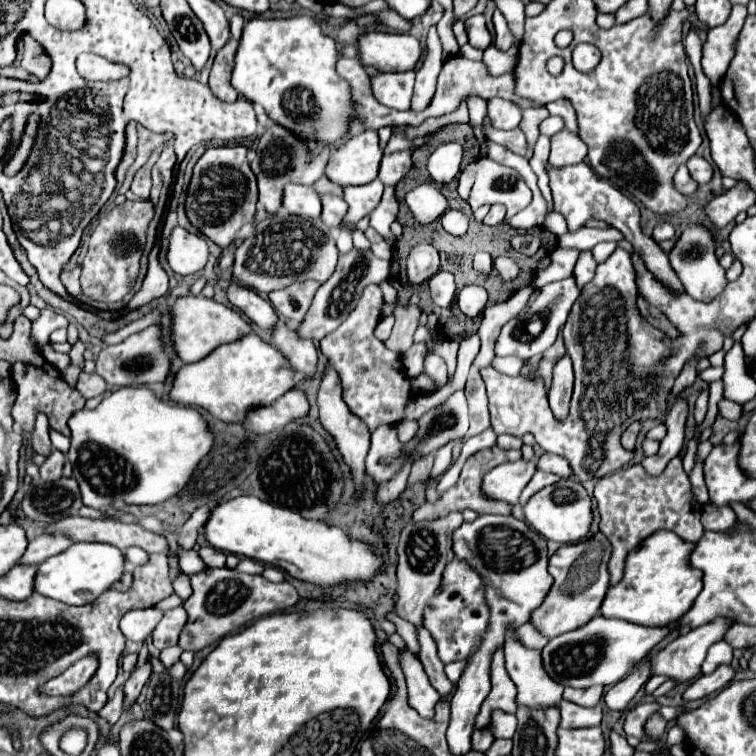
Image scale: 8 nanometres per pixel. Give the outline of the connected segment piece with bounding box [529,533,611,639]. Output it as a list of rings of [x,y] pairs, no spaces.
[[[603,533],[577,543],[577,545],[561,545],[557,553],[549,559],[549,573],[555,577],[547,599],[531,613],[531,623],[553,639],[567,631],[575,631],[589,623],[589,619],[599,615],[599,605],[607,593],[609,577],[607,577],[607,561],[611,557],[611,545]]]

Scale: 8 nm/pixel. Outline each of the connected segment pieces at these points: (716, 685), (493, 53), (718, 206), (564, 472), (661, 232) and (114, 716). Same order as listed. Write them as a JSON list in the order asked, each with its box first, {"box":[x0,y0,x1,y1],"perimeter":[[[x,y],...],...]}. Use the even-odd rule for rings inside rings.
[{"box":[684,665,735,701],"perimeter":[[[719,665],[713,673],[698,677],[684,692],[684,701],[701,699],[707,695],[723,689],[731,679],[735,677],[735,671],[729,665]]]},{"box":[483,47,517,75],"perimeter":[[[487,47],[483,51],[483,63],[487,65],[489,75],[505,75],[515,69],[517,63],[517,49],[511,47],[509,51],[499,51],[495,47]]]},{"box":[705,181,755,227],"perimeter":[[[737,181],[737,185],[733,189],[719,195],[705,209],[707,209],[707,217],[713,221],[715,227],[725,227],[741,211],[747,211],[753,203],[755,203],[755,191],[751,191],[751,187],[747,187],[747,183]]]},{"box":[539,453,573,477],"perimeter":[[[543,453],[539,457],[539,469],[541,471],[547,471],[547,473],[555,473],[559,477],[571,477],[573,471],[571,471],[571,465],[567,465],[567,461],[559,455],[551,455],[551,453]]]},{"box":[653,223,675,243],"perimeter":[[[659,223],[653,231],[653,239],[659,243],[659,241],[665,241],[665,239],[673,239],[675,237],[675,229],[671,223]]]},{"box":[99,697,123,723],"perimeter":[[[113,697],[109,703],[107,703],[107,707],[103,707],[101,711],[99,711],[99,715],[101,717],[105,717],[109,723],[115,723],[117,719],[119,719],[119,715],[121,715],[121,711],[123,711],[123,697]]]}]

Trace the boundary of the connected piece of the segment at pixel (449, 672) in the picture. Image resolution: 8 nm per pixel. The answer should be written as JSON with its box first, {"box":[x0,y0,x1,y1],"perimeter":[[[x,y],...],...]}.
{"box":[445,661,465,683],"perimeter":[[[453,661],[453,663],[447,663],[445,665],[445,675],[447,675],[447,679],[451,683],[457,683],[457,679],[459,679],[459,675],[461,675],[463,669],[465,669],[465,663],[463,661]]]}

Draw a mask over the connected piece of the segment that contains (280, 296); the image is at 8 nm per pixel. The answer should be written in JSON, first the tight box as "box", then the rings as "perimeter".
{"box":[269,281,319,321],"perimeter":[[[315,281],[291,283],[291,285],[283,287],[283,289],[271,291],[269,301],[283,319],[303,321],[303,317],[305,317],[305,313],[309,309],[317,289],[319,289],[319,283],[315,283]]]}

